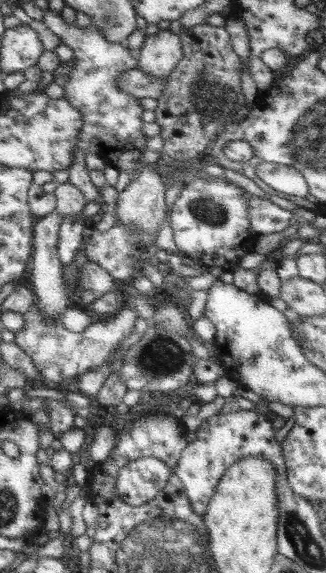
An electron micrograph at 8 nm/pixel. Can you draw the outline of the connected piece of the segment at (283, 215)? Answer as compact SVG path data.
M249 193L250 228L249 233L254 238L261 234L280 233L288 227L292 214L280 206L272 203L267 197L260 197Z

